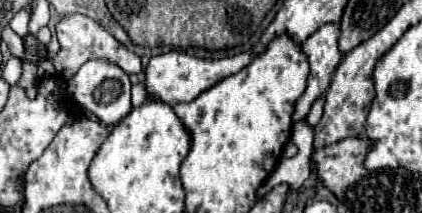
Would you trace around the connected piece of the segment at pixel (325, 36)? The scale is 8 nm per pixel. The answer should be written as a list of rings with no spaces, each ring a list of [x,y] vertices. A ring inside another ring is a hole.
[[[323,25],[319,31],[315,31],[305,43],[303,43],[303,53],[309,59],[309,79],[307,79],[307,89],[303,97],[295,103],[295,113],[293,113],[293,123],[303,121],[311,109],[311,105],[327,91],[331,75],[335,67],[341,61],[341,53],[337,49],[337,35],[339,35],[339,25]]]

